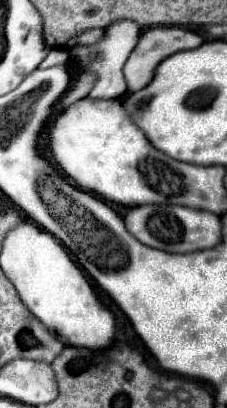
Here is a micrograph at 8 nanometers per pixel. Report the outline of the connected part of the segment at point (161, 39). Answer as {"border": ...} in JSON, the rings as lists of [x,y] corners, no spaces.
{"border":[[[158,26],[144,32],[124,68],[128,90],[138,92],[146,88],[150,80],[154,80],[154,72],[162,60],[176,52],[198,48],[202,46],[202,42],[204,38],[200,34],[186,28]]]}

